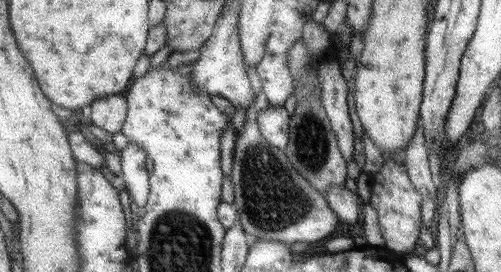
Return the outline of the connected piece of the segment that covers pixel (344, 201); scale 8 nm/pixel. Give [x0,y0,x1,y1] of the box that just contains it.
[324,186,364,230]

